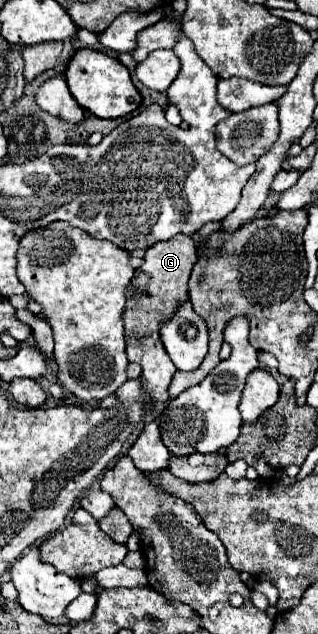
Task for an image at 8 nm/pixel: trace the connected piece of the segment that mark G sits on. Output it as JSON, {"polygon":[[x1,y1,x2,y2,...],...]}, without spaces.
{"polygon":[[181,234,165,242,157,242,151,248,147,248,143,256,143,264,137,268,149,276,149,284,145,288,135,288,129,282,125,290,127,306,123,312,123,324,125,324,125,338,127,338,127,358,131,362,137,362,143,368,141,378,145,384,145,392,149,392,157,414,161,414,161,410,169,400,167,388,175,374,175,366,171,364,171,358,165,352,159,330,163,322,169,320,173,312,177,312,177,308,189,300,187,282,195,262,197,262,197,248,191,236]]}

